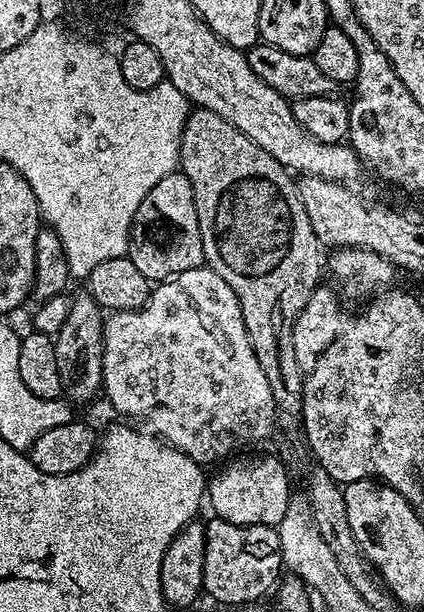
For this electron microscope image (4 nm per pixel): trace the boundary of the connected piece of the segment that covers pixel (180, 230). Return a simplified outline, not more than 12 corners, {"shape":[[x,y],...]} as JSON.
{"shape":[[163,175],[127,256],[151,283],[205,265],[195,193]]}

